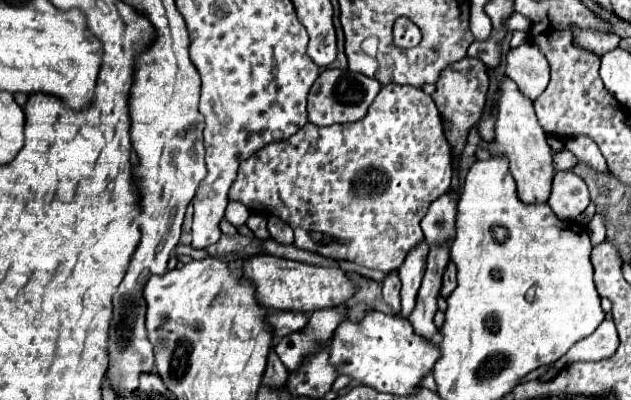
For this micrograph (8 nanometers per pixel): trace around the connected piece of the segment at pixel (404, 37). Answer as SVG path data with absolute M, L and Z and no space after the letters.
M400 17L394 23L394 45L407 49L420 43L422 34L416 23L412 23L408 17Z

